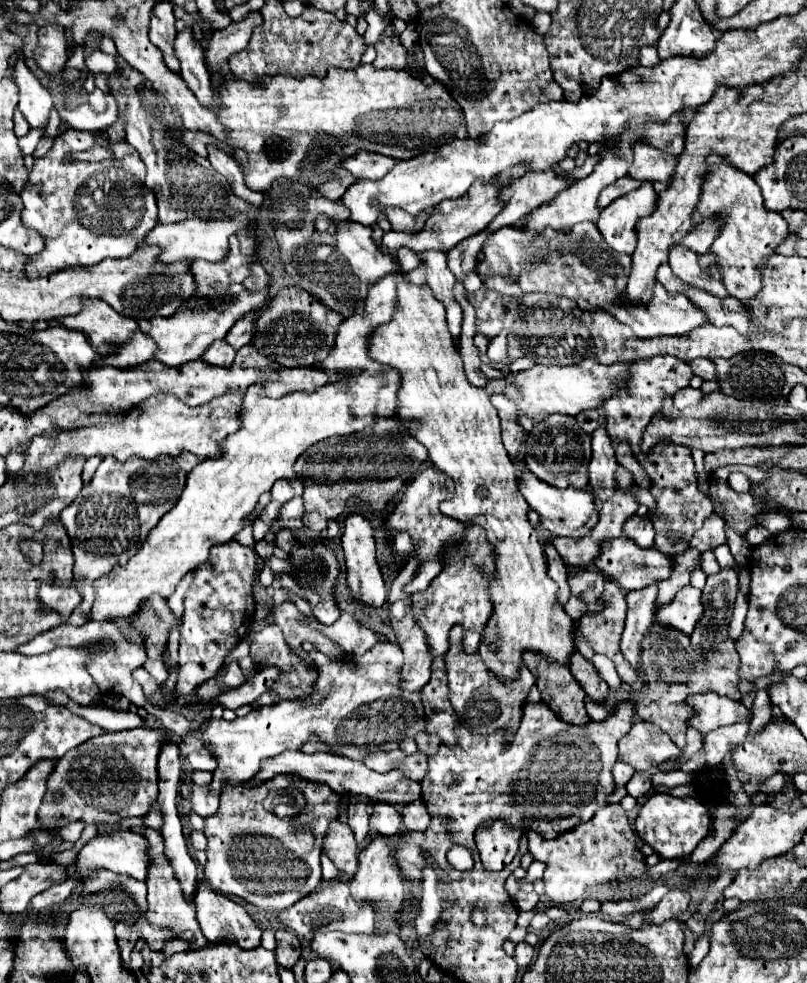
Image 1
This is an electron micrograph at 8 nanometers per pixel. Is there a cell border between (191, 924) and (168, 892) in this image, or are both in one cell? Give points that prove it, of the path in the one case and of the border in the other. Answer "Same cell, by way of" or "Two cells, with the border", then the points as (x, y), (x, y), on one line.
Same cell, by way of (181, 909)

